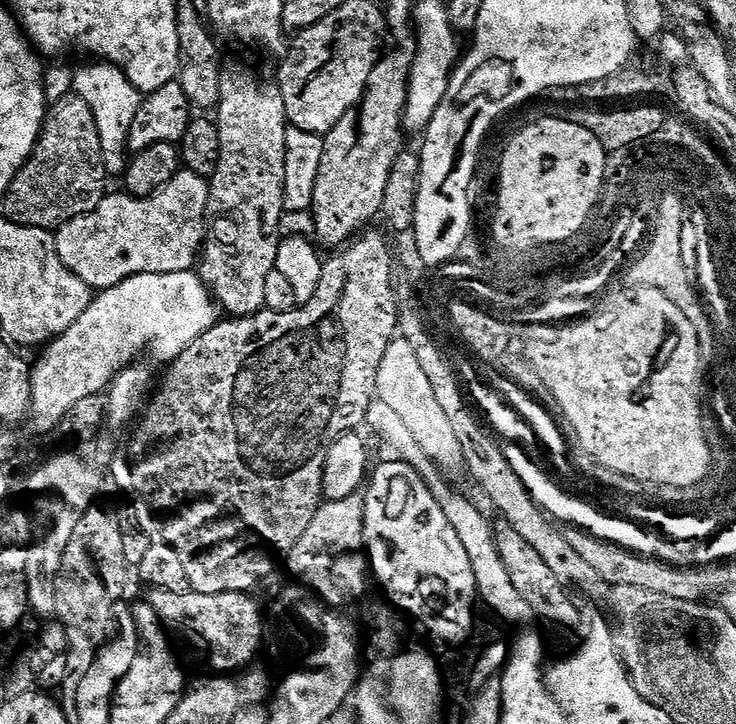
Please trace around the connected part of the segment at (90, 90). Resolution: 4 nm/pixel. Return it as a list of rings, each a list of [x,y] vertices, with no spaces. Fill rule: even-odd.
[[[100,60],[92,62],[82,68],[78,68],[74,74],[73,91],[77,95],[84,95],[95,115],[95,122],[100,132],[104,154],[104,166],[109,177],[123,177],[129,166],[128,140],[130,128],[133,125],[134,117],[141,108],[143,95],[131,79],[125,74],[122,68],[107,61]]]

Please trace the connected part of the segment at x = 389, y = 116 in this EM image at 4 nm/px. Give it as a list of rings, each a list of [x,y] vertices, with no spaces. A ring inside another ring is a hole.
[[[411,47],[390,52],[374,66],[368,88],[364,91],[364,99],[360,101],[358,107],[351,108],[342,118],[342,122],[338,122],[338,126],[334,126],[332,131],[323,137],[322,166],[318,170],[310,209],[311,215],[316,215],[316,232],[320,235],[321,245],[347,245],[361,235],[371,225],[368,223],[379,214],[380,208],[385,207],[384,199],[388,193],[390,176],[405,151],[404,114],[408,106],[408,79],[412,77],[412,63],[416,61],[415,51]]]

